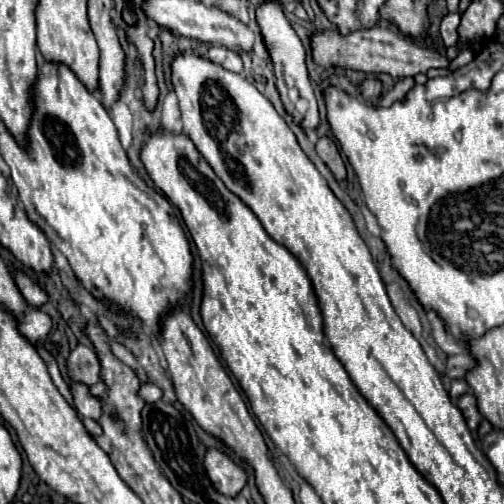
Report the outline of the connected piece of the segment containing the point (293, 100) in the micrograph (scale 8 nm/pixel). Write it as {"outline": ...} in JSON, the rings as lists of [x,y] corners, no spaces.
{"outline":[[[262,2],[260,8],[256,10],[258,16],[258,24],[262,30],[262,36],[266,40],[266,48],[270,52],[272,64],[274,64],[274,74],[276,74],[276,88],[280,92],[280,98],[286,106],[286,110],[294,116],[294,120],[302,126],[302,128],[316,128],[320,118],[318,118],[318,104],[316,104],[316,96],[308,78],[308,70],[306,70],[306,48],[302,44],[302,40],[298,38],[298,34],[290,28],[282,8],[278,2]]]}

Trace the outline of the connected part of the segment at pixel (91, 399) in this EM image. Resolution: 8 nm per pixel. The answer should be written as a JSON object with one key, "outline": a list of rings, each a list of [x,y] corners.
{"outline":[[[70,382],[70,392],[74,398],[74,406],[80,416],[98,420],[102,416],[102,398],[92,396],[90,388],[82,382]]]}

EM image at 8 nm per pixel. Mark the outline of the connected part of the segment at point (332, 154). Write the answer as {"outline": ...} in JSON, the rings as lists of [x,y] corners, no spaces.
{"outline":[[[320,138],[316,142],[316,152],[318,152],[320,160],[332,170],[336,180],[344,180],[346,178],[346,166],[342,162],[342,156],[340,156],[336,144],[330,138]]]}

